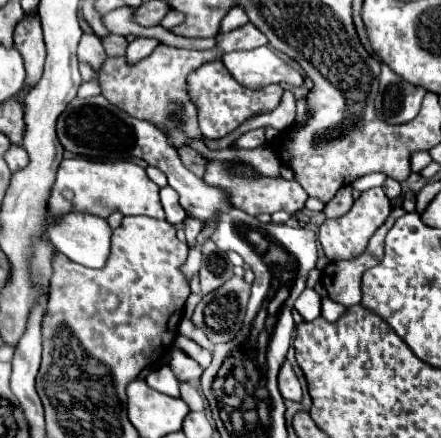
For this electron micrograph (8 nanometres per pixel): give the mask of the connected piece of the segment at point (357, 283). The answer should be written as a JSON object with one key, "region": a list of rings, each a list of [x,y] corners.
{"region":[[[393,207],[387,221],[375,231],[375,235],[369,241],[369,251],[361,253],[359,257],[351,261],[335,261],[325,267],[321,273],[321,283],[329,291],[329,297],[337,303],[343,303],[345,307],[357,305],[361,301],[361,275],[369,267],[375,267],[383,259],[383,241],[387,231],[393,227],[393,223],[405,215],[407,211],[403,207]]]}

